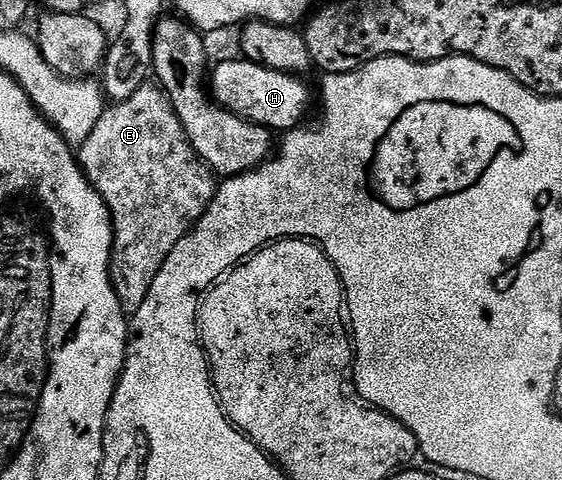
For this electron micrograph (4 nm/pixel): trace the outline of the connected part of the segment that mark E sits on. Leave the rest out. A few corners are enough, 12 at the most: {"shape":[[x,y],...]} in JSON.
{"shape":[[149,83],[105,108],[79,164],[113,220],[135,314],[218,182]]}

